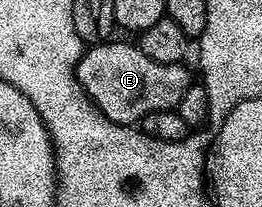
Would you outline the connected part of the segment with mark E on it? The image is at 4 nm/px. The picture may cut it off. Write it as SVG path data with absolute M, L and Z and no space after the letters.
M114 43L87 47L78 60L76 79L87 99L109 120L127 126L137 125L156 110L177 109L180 98L192 83L187 65L152 62L137 43Z

